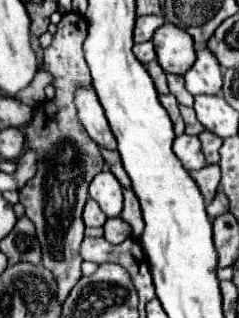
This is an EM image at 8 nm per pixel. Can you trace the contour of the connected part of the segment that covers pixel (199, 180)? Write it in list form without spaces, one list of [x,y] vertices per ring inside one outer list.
[[[212,164],[212,166],[206,166],[204,170],[190,172],[190,176],[192,176],[194,182],[198,184],[198,188],[200,188],[206,204],[210,204],[212,198],[216,196],[218,184],[220,184],[220,166],[218,166],[218,164]]]

